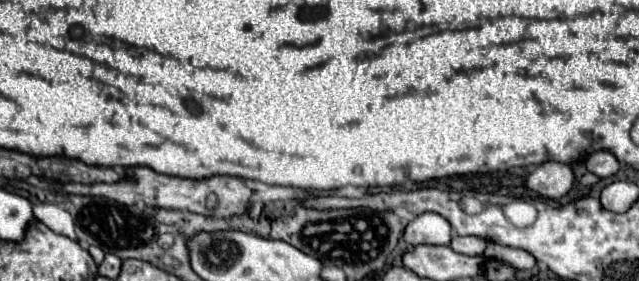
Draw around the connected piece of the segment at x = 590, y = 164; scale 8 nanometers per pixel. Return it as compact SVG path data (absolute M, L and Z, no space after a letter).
M597 151L585 159L585 167L587 167L587 171L591 171L599 177L613 177L619 171L621 163L617 161L617 157L613 153Z

